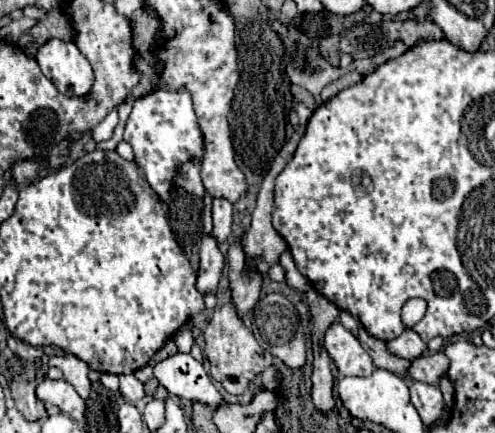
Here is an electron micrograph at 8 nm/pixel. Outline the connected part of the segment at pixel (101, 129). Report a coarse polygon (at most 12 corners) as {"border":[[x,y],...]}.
{"border":[[118,107],[96,125],[92,133],[94,141],[100,143],[110,139],[118,123]]}

